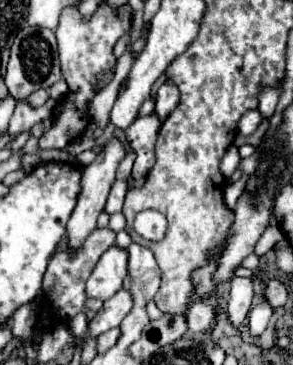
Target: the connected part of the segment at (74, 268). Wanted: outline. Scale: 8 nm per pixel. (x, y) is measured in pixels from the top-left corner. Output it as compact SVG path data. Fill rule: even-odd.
M94 229L94 233L84 241L84 247L74 253L74 257L70 257L66 251L60 251L60 253L54 253L48 261L48 269L44 273L44 279L42 279L42 291L44 291L44 297L46 301L50 301L50 305L54 305L58 309L58 315L64 317L64 319L72 319L74 315L78 313L88 313L88 307L86 307L86 293L84 293L84 285L86 285L86 279L90 277L92 269L96 267L100 255L114 245L114 231L110 229Z

